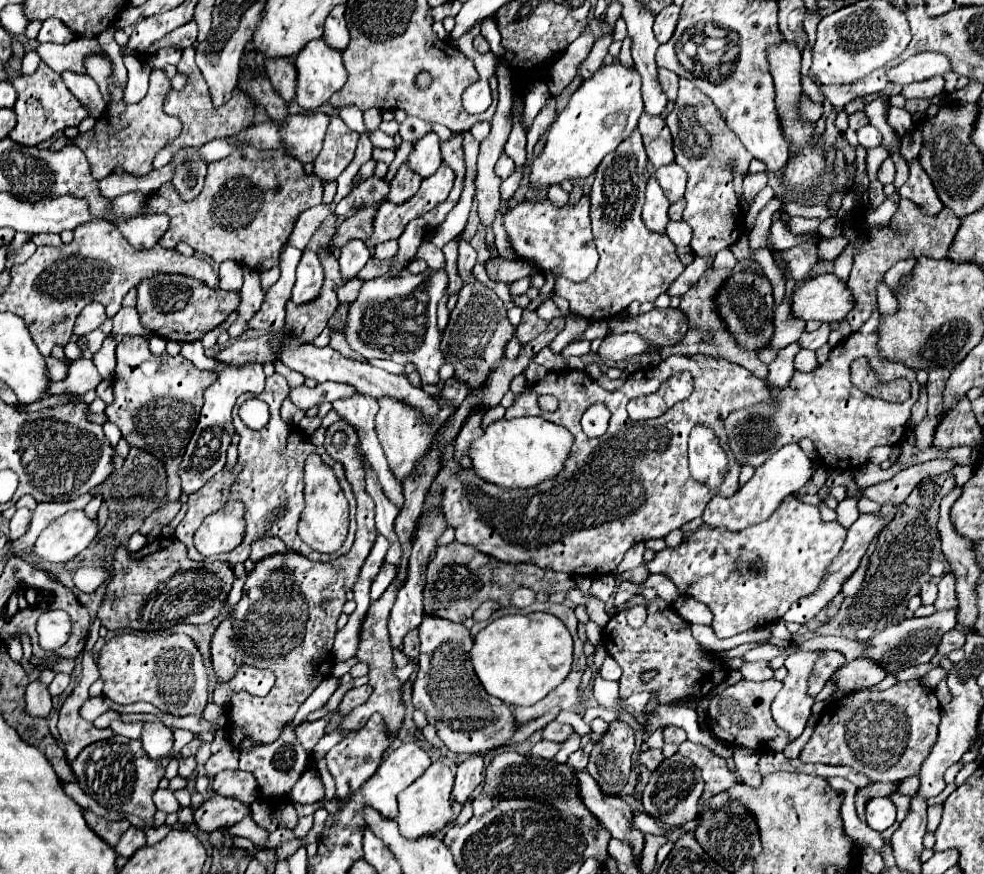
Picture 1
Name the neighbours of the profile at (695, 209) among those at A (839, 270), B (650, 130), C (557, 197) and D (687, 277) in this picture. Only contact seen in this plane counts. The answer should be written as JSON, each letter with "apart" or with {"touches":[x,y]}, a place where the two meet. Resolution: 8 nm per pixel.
{"A":"apart","B":{"touches":[671,137]},"C":"apart","D":{"touches":[704,256]}}

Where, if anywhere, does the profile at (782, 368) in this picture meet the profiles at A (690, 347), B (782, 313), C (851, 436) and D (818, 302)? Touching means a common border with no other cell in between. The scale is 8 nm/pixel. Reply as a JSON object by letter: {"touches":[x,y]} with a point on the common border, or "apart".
{"A":{"touches":[767,372]},"B":{"touches":[786,345]},"C":{"touches":[785,384]},"D":"apart"}

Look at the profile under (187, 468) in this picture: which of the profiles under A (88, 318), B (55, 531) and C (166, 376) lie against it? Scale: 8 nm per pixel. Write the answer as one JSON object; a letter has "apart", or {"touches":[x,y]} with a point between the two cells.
{"A":"apart","B":"apart","C":{"touches":[199,412]}}

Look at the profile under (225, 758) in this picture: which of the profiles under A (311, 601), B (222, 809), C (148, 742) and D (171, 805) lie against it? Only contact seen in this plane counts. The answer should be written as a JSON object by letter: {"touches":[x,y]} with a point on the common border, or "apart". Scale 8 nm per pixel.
{"A":{"touches":[234,748]},"B":"apart","C":"apart","D":"apart"}

